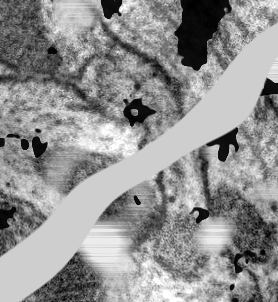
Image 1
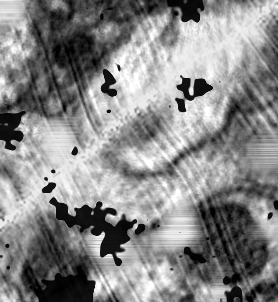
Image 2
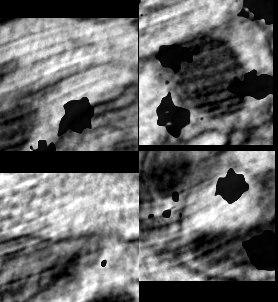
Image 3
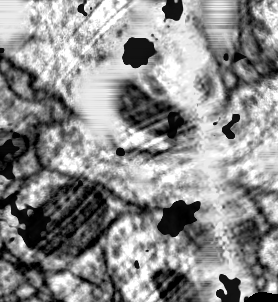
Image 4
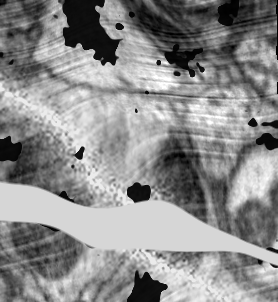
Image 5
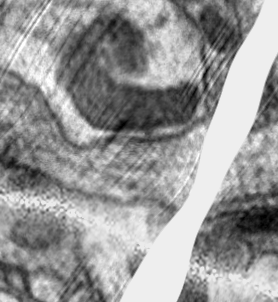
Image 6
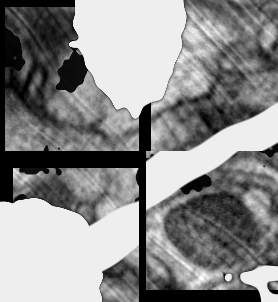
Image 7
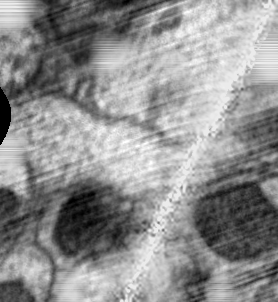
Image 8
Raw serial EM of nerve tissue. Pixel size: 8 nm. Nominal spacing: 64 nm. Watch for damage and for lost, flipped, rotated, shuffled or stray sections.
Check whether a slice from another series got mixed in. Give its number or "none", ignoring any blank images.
1

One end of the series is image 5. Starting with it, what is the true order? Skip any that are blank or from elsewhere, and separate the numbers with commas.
5, 7, 8, 2, 4, 3, 6

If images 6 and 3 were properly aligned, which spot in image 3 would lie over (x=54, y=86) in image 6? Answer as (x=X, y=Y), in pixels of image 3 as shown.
(x=53, y=121)

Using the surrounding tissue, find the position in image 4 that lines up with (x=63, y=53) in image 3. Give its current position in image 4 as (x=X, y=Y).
(x=76, y=26)

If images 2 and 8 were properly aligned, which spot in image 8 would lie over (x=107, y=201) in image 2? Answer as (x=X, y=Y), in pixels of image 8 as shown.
(x=145, y=169)

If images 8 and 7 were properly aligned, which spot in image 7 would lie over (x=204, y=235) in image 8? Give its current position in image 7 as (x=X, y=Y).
(x=178, y=245)

